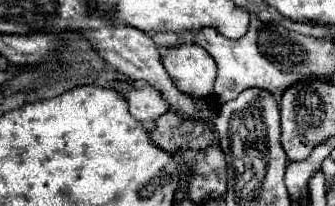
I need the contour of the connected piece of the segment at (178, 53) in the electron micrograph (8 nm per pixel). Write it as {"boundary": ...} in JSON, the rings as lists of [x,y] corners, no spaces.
{"boundary":[[[194,43],[170,47],[168,55],[162,57],[164,67],[176,87],[196,99],[210,97],[214,93],[216,63],[210,53]]]}

